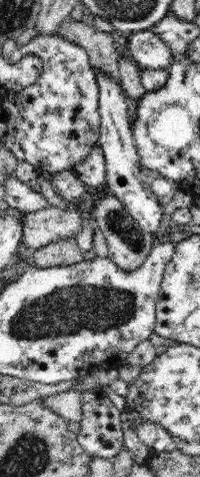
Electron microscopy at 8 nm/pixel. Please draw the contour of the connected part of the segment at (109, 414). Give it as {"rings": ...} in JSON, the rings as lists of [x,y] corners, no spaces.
{"rings":[[[95,390],[81,395],[83,418],[78,443],[91,456],[111,458],[124,445],[120,411],[107,394]]]}

